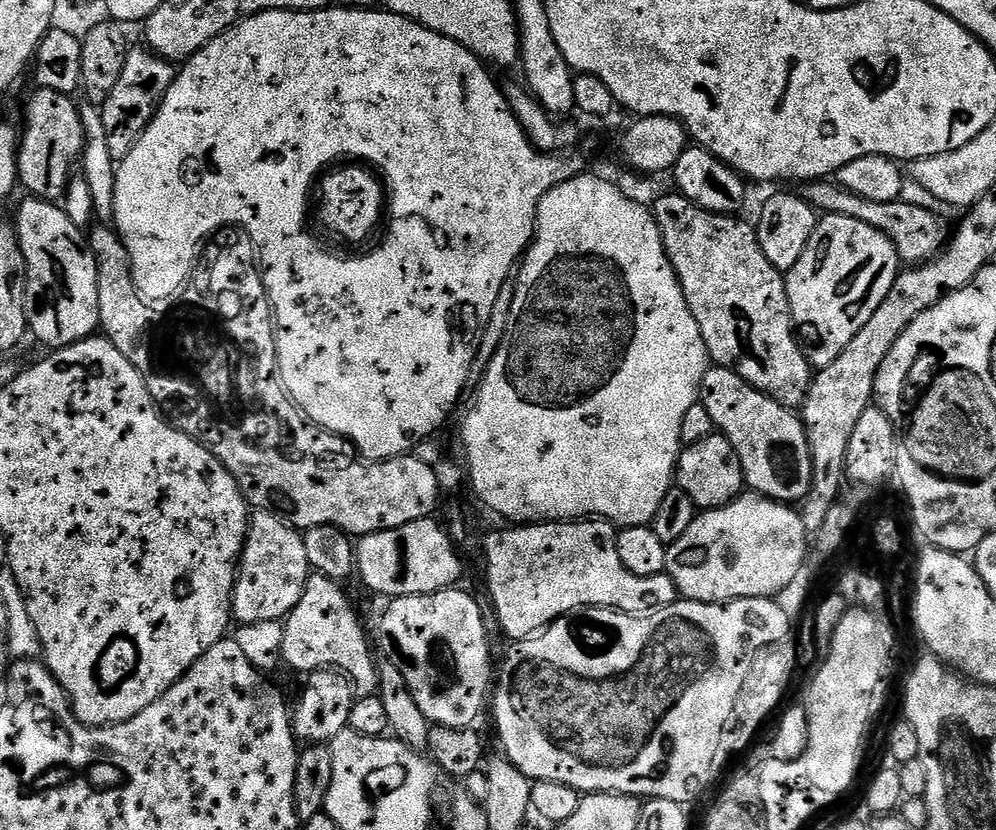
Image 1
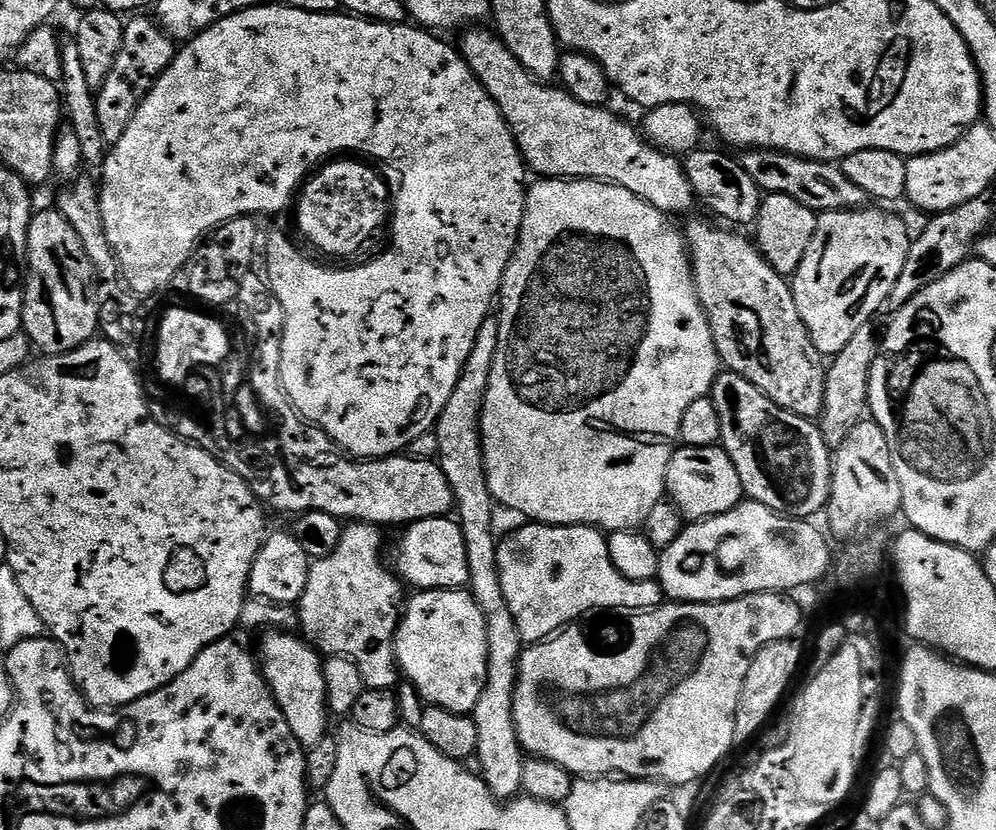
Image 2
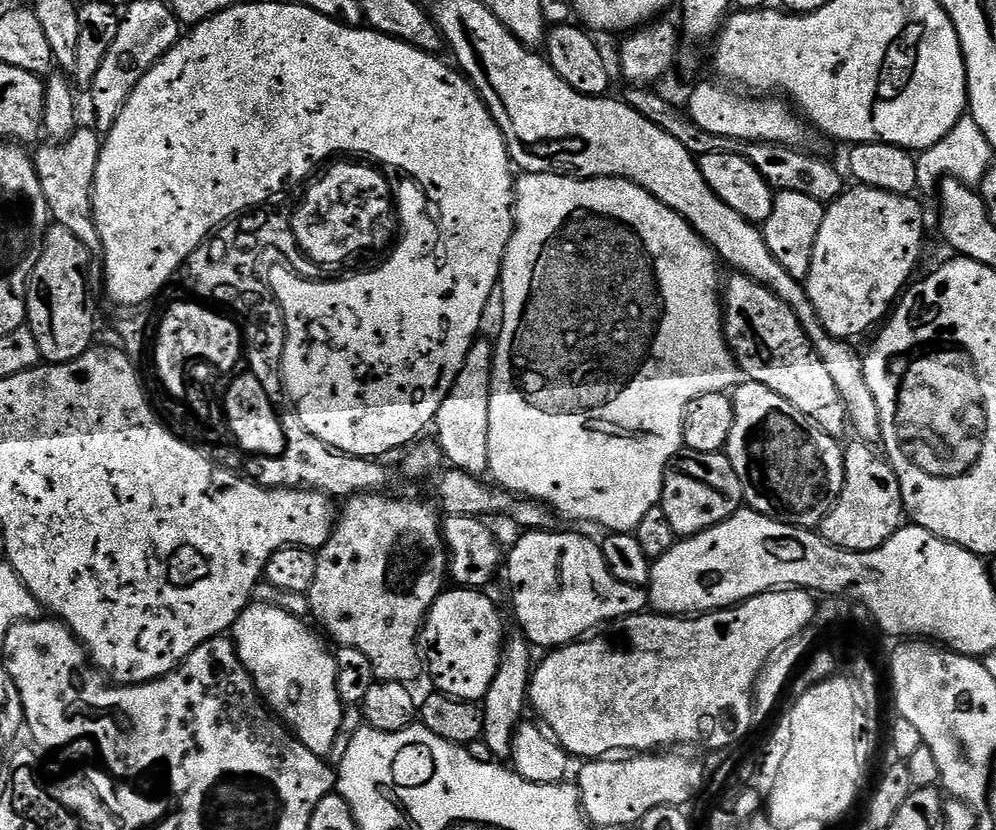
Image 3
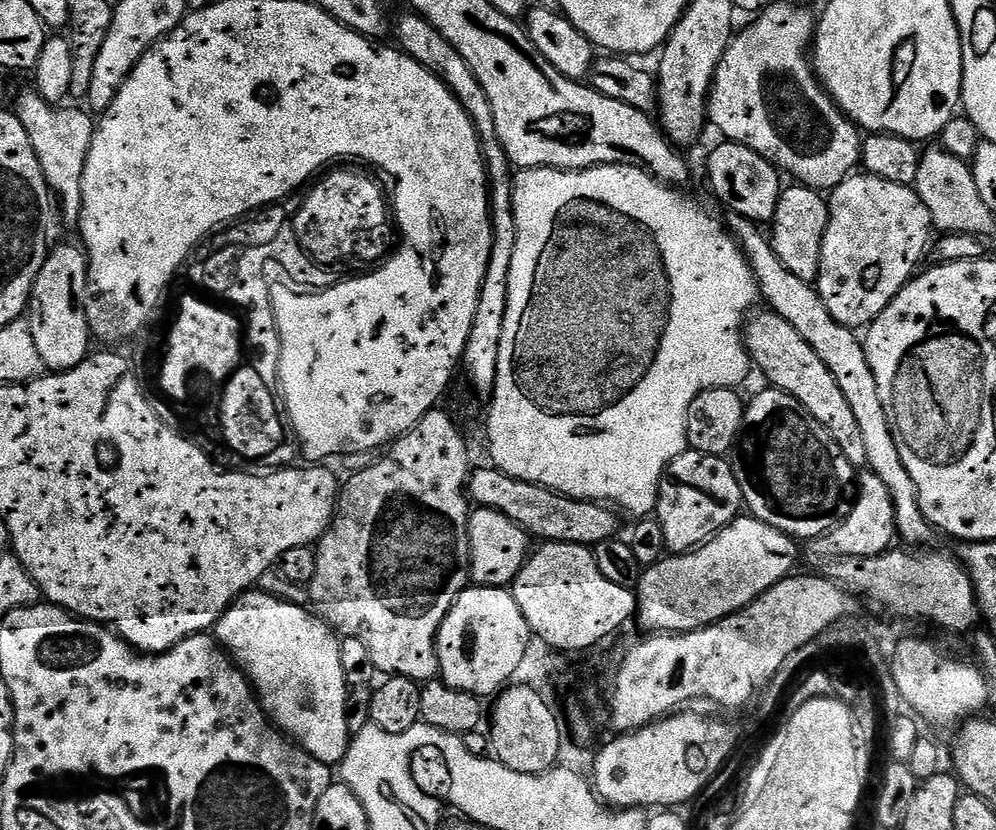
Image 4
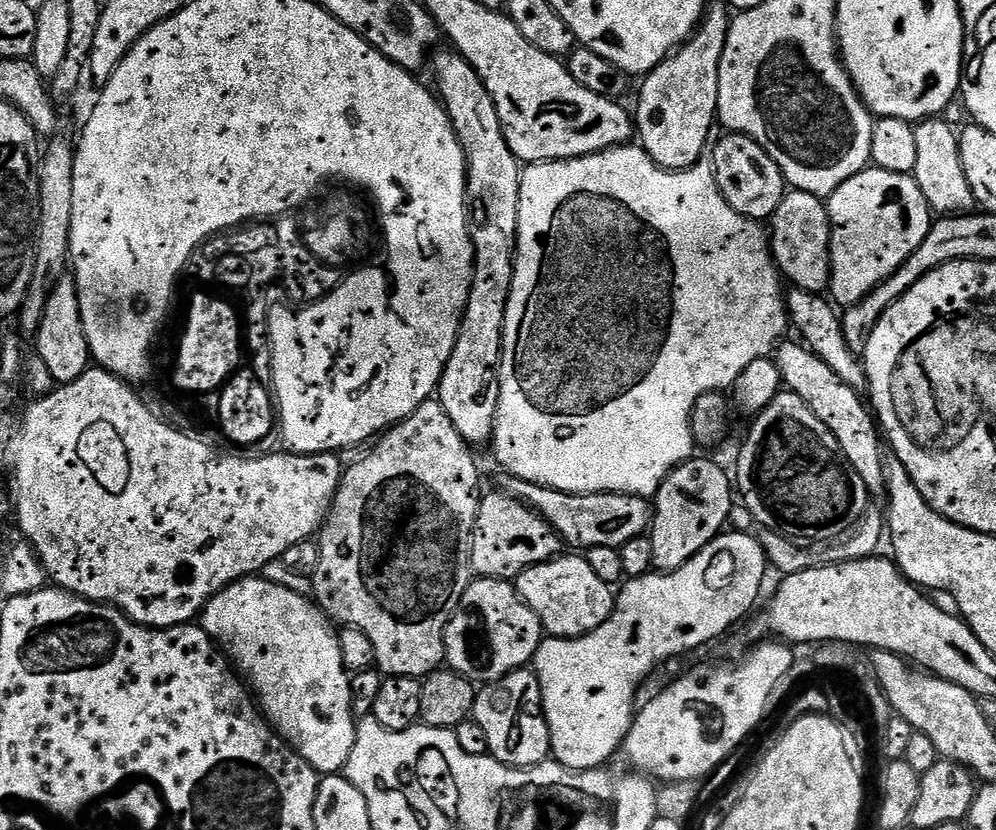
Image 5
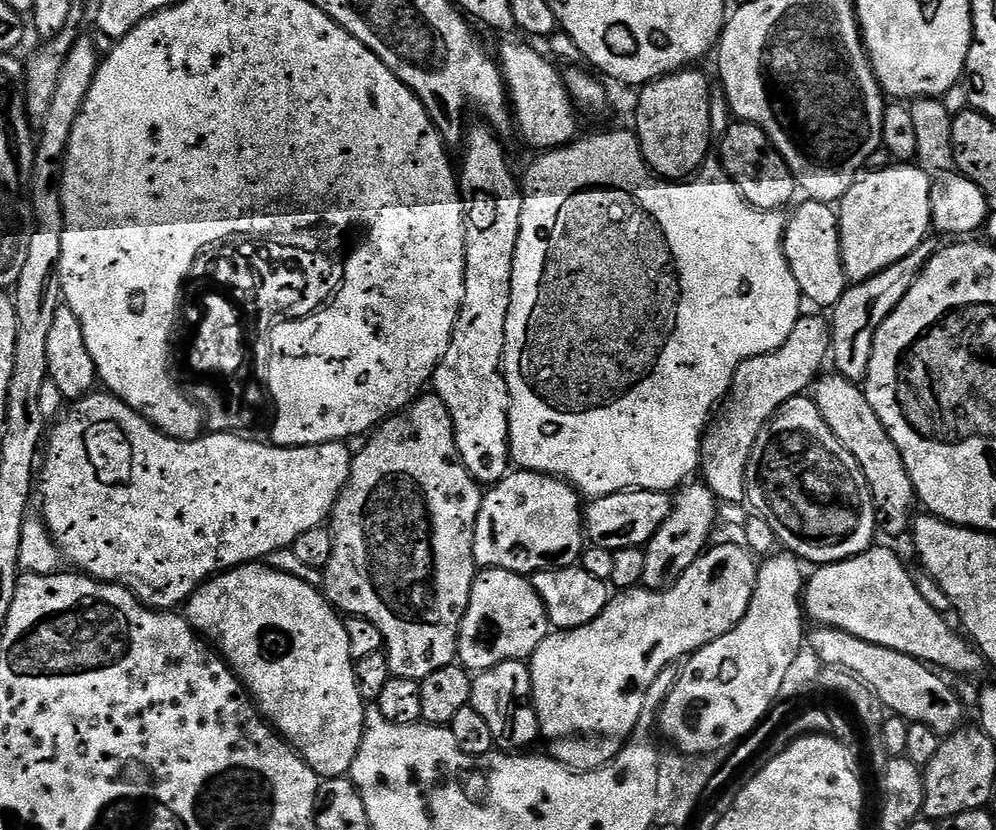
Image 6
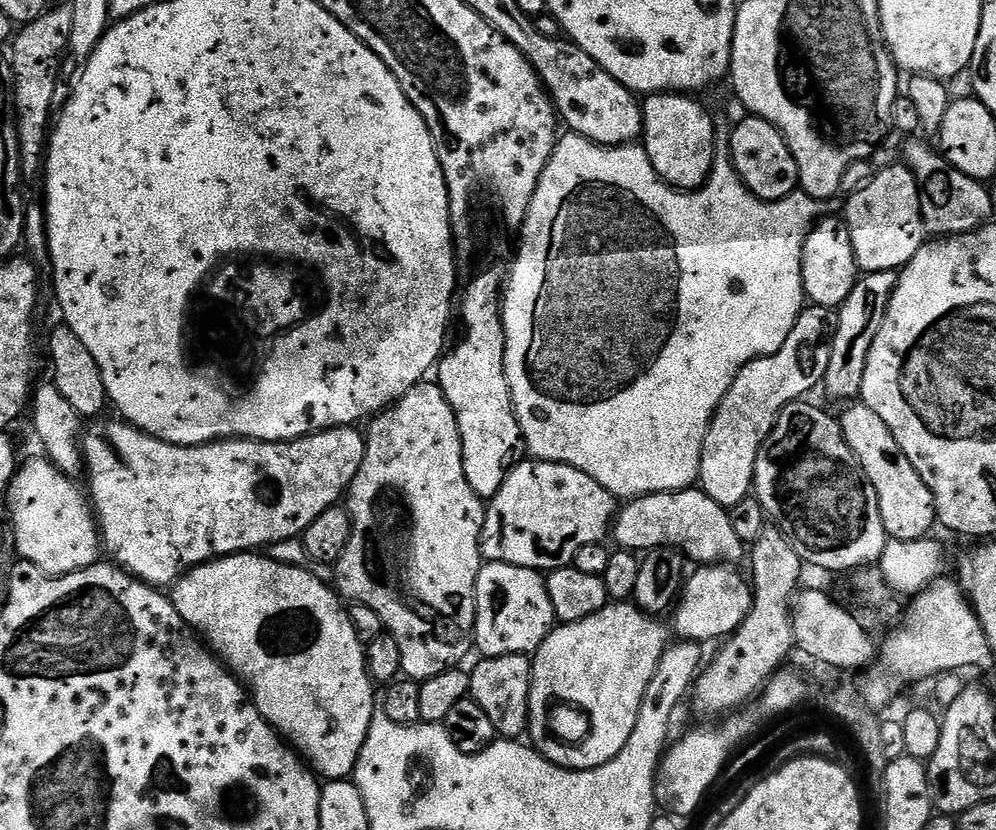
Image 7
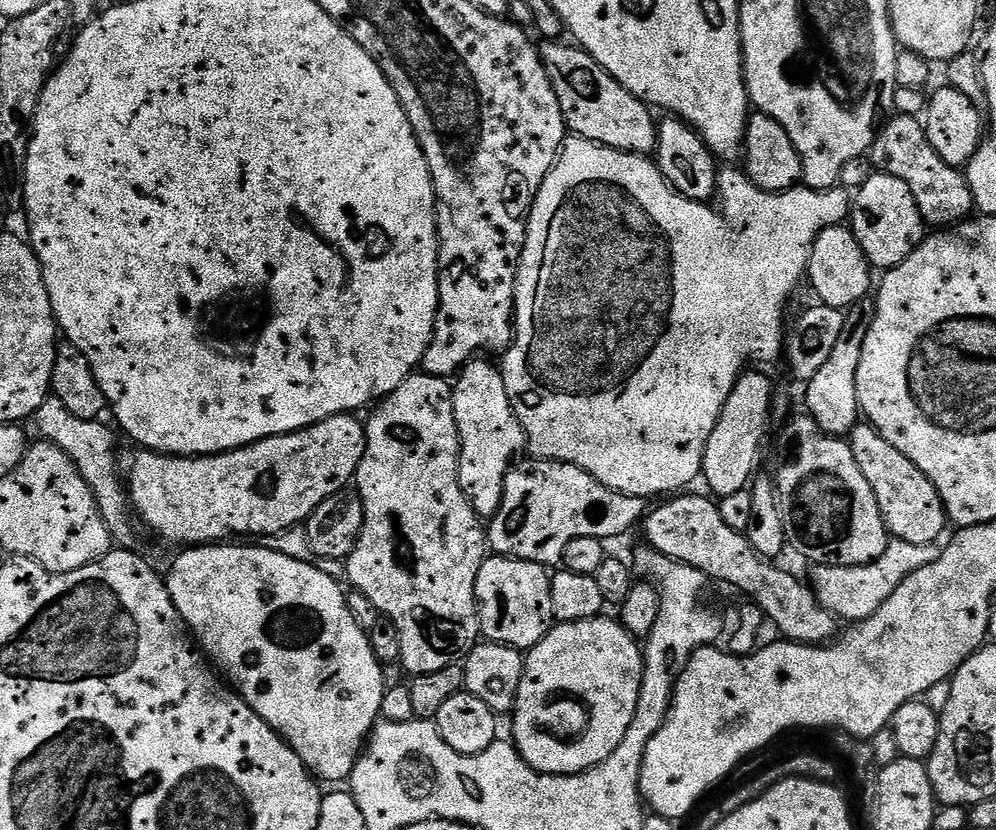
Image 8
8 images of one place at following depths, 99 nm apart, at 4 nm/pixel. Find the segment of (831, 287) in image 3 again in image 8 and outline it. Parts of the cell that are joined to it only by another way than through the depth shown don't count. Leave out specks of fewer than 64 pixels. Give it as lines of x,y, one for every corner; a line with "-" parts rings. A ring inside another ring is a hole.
873,175
861,186
860,193
855,193
850,227
873,269
887,270
903,262
916,249
926,235
926,223
915,204
914,194
902,178

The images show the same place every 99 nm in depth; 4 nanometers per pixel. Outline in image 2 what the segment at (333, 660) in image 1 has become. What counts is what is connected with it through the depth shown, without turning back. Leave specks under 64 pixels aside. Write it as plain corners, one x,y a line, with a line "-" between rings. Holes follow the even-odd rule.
352,522
340,533
338,546
329,556
311,561
306,590
298,601
299,631
317,652
325,657
345,656
362,670
365,688
387,692
401,683
400,665
396,663
396,631
406,604
405,585
391,567
384,565
384,536
374,524

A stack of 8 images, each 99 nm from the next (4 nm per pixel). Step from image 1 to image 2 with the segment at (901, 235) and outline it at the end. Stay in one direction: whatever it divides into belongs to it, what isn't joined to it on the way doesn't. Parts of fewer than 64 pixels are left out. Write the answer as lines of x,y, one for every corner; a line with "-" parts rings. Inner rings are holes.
750,148
739,153
740,165
754,178
754,182
760,187
764,194
782,194
786,198
794,198
802,202
811,212
817,214
821,212
847,212
849,210
859,210
869,203
870,197
866,190
862,190
841,170
839,163
826,160
807,160
801,156
795,156
789,152
779,152
777,148

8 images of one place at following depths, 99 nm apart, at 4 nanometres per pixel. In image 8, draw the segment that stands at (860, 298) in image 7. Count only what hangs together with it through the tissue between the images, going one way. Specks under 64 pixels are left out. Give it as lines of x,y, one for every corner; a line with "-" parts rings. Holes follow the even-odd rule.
865,298
847,309
845,325
830,358
823,363
822,368
807,381
808,408
807,415
815,420
818,427
827,436
844,438
851,433
861,419
862,413
858,402
858,362
862,362
862,346
866,342
866,334
870,334
870,326
876,313
875,299

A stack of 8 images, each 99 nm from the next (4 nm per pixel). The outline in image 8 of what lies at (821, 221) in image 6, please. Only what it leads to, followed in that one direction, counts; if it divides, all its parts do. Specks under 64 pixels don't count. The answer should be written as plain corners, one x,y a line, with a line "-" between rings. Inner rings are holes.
834,224
818,234
808,259
806,280
807,283
812,283
817,296
815,299
821,305
841,310
851,308
873,291
872,275
874,269
869,264
858,238
852,233
851,227

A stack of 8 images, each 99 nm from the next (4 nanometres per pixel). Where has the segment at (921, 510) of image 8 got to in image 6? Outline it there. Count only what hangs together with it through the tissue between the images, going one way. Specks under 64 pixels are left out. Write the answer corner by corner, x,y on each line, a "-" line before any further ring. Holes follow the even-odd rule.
839,374
826,375
821,375
814,384
814,399
818,410
838,442
842,442
842,446
854,454
858,466
862,466
862,474
866,474
866,482
874,498
879,531
888,536
900,536
903,532
905,535
914,523
912,507
918,504
906,462
902,462
902,454
898,446
894,446
878,414
874,414
863,387

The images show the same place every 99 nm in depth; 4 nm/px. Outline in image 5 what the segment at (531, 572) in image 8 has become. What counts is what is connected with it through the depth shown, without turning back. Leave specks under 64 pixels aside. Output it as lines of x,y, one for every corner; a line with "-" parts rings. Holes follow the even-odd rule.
476,578
468,585
460,607
456,609
451,622
446,626
444,635
446,664
451,671
477,685
493,684
495,680
502,679
506,674
531,665
535,661
536,652
540,649
540,642
545,639
545,636
538,614
534,614
534,610
530,610
527,602
516,593
515,583
507,580

